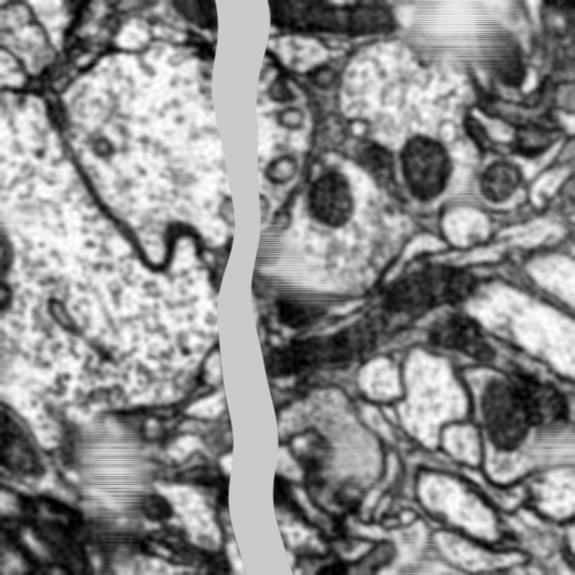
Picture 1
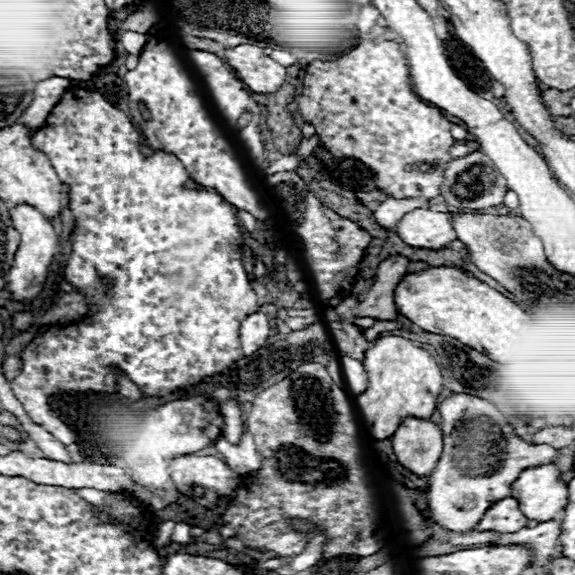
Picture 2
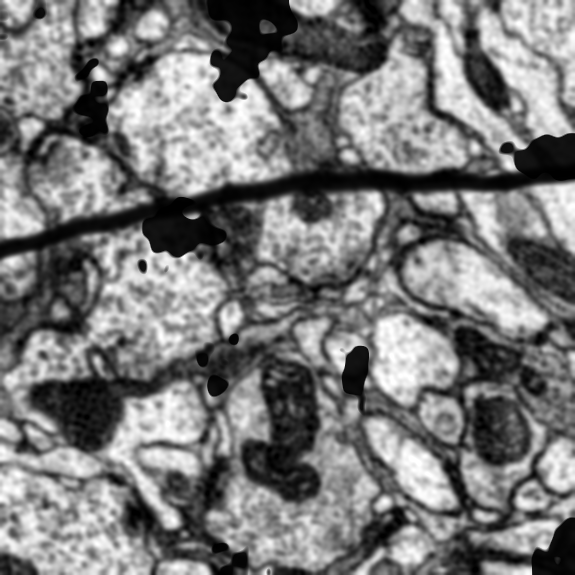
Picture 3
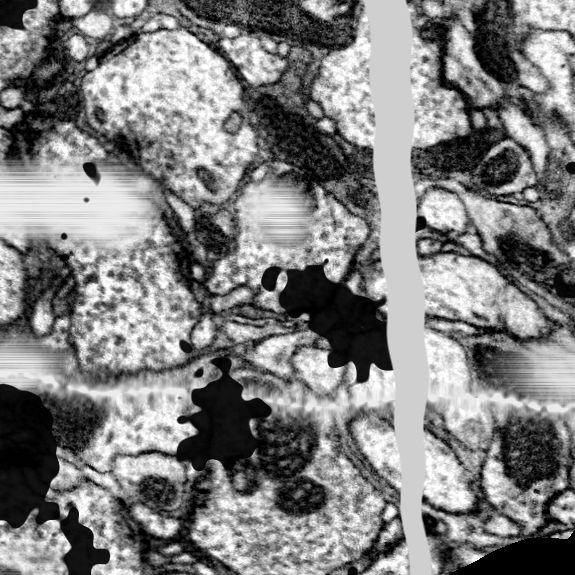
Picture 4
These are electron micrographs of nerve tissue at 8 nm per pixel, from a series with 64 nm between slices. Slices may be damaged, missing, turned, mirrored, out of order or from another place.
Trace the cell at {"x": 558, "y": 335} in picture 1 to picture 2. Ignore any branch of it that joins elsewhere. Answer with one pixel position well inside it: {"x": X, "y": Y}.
{"x": 444, "y": 300}

